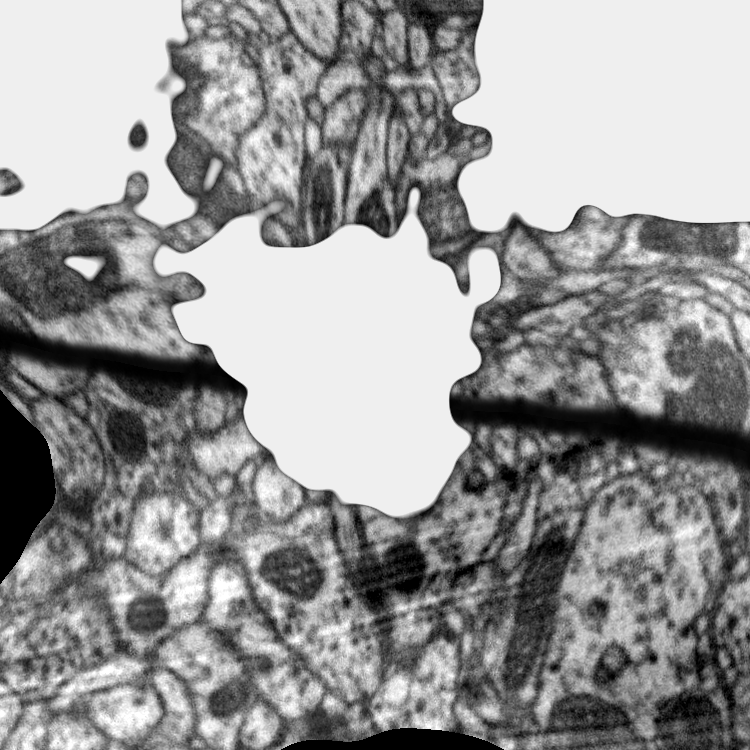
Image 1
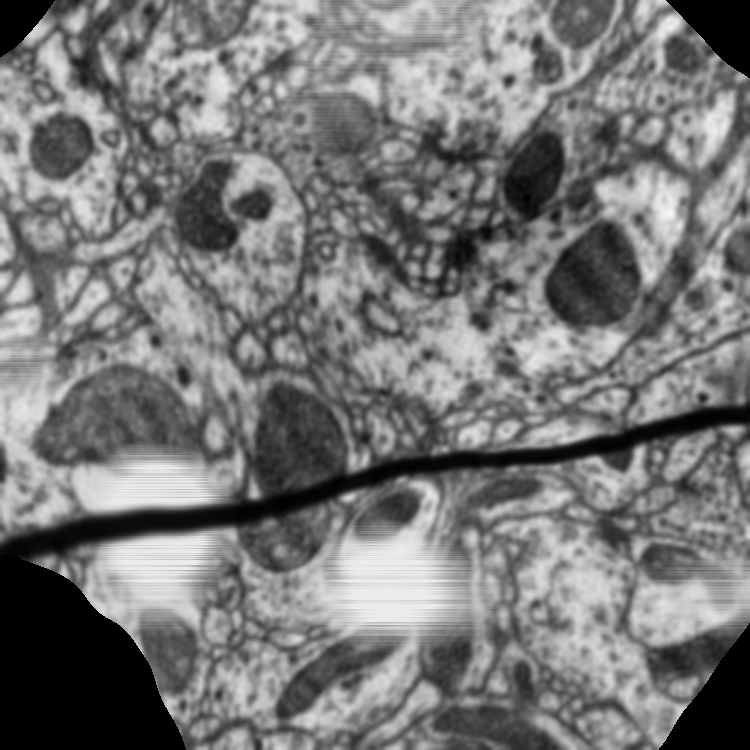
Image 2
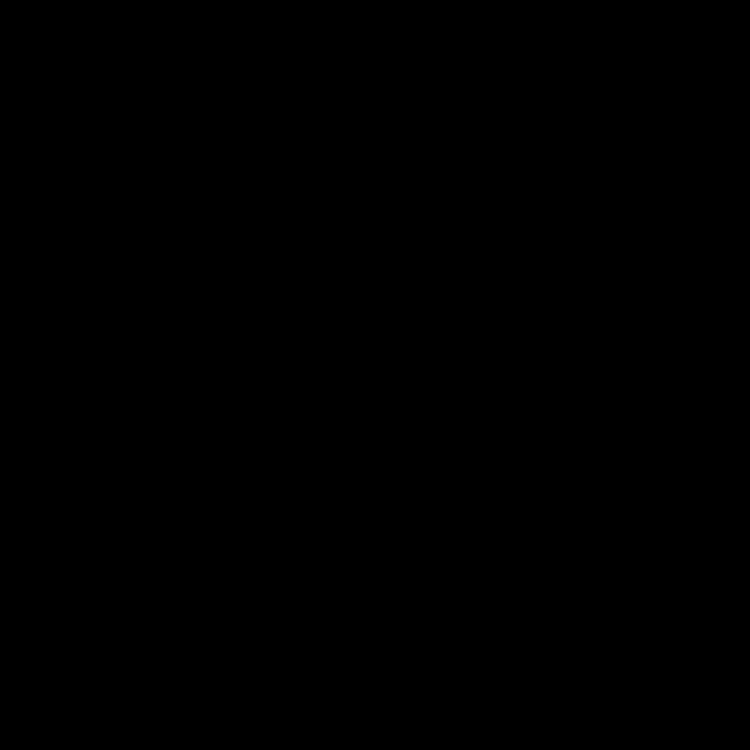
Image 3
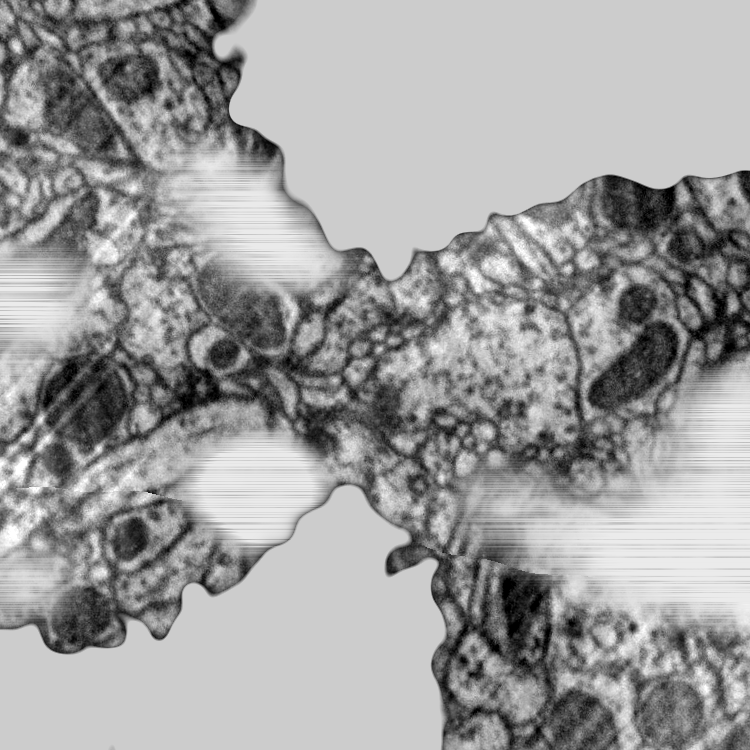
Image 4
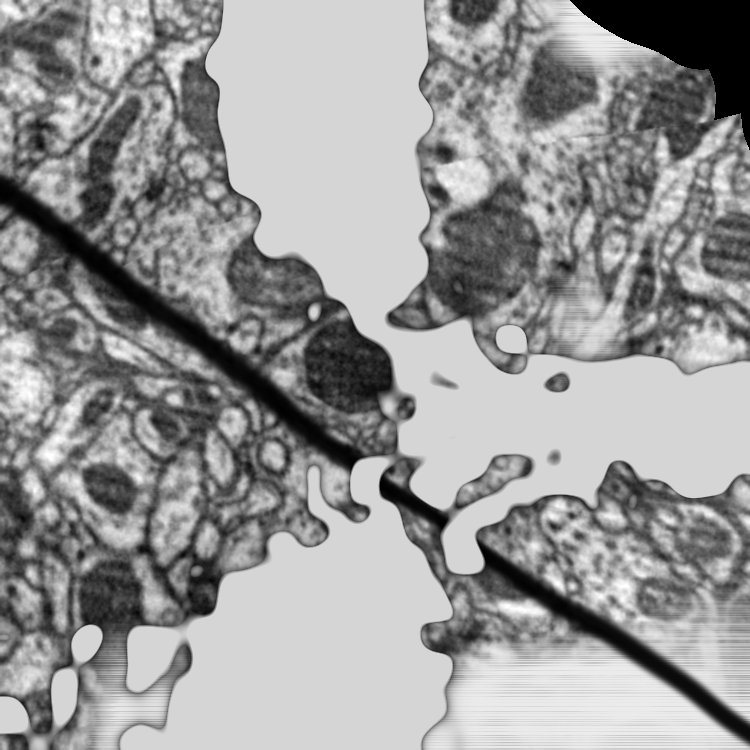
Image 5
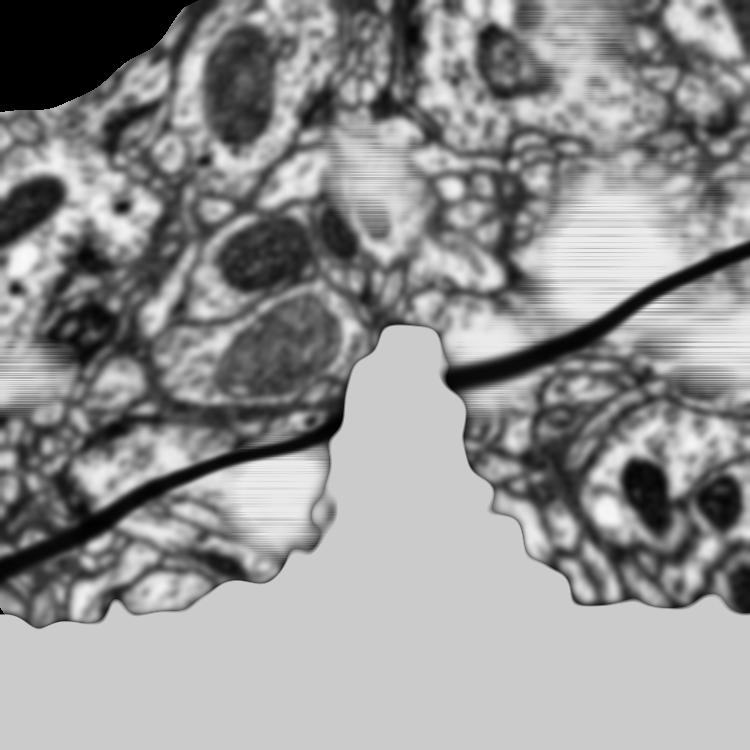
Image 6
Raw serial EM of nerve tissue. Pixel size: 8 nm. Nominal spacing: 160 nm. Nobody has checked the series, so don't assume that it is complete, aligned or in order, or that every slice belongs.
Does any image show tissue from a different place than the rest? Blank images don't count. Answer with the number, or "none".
none

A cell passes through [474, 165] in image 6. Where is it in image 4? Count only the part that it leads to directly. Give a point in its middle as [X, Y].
[696, 359]

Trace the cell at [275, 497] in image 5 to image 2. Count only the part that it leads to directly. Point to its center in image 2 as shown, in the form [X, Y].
[727, 295]

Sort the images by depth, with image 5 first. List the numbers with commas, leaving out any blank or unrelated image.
5, 2, 1, 4, 6

